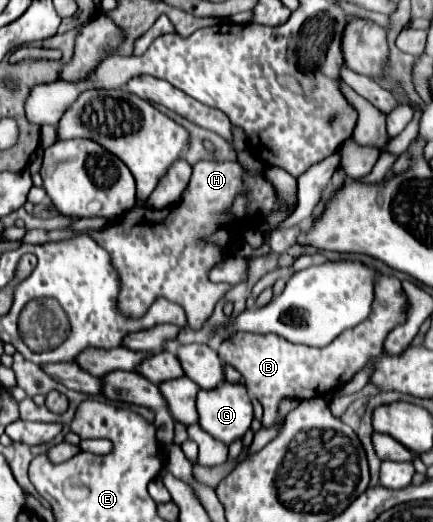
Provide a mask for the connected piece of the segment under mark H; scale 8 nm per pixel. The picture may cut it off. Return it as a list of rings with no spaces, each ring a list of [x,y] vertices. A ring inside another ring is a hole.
[[[200,160],[194,164],[190,184],[178,204],[162,210],[132,208],[118,222],[102,230],[88,230],[88,236],[110,254],[120,280],[118,310],[124,316],[144,316],[156,298],[166,298],[184,308],[192,330],[200,330],[212,316],[216,302],[232,288],[230,284],[212,284],[208,280],[210,270],[232,254],[232,246],[220,246],[210,236],[220,228],[232,228],[238,240],[242,240],[248,224],[256,222],[262,214],[282,208],[286,208],[286,202],[264,174],[250,174],[240,162]],[[240,194],[246,196],[248,212],[242,220],[236,220],[230,210]]]

